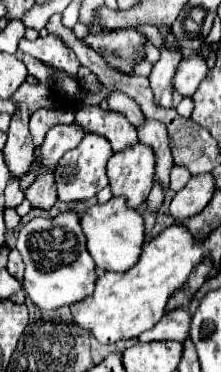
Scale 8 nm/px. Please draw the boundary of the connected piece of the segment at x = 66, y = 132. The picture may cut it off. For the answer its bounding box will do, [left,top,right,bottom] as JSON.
[34,124,84,170]

